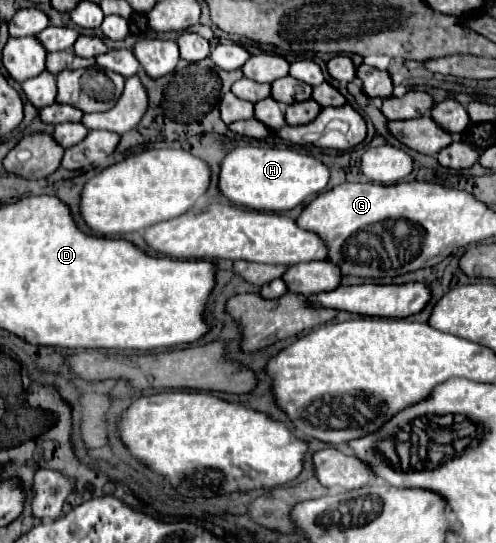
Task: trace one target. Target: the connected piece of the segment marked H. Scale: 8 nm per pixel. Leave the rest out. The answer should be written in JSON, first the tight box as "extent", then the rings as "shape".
{"extent":[218,147,330,211],"shape":[[[236,147],[230,151],[220,169],[218,187],[232,203],[256,211],[288,211],[300,205],[310,195],[326,189],[330,169],[312,155],[302,155],[294,149],[264,149],[264,147]]]}

